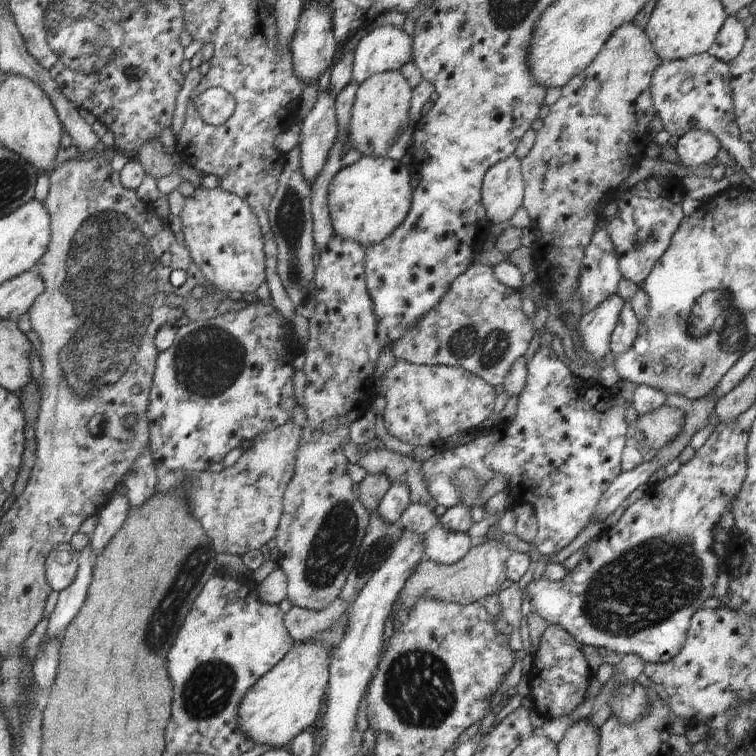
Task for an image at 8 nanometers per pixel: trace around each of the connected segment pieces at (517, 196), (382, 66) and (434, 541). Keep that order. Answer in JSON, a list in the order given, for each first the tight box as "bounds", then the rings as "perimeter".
[{"bounds":[481,154,525,225],"perimeter":[[[512,154],[489,168],[481,186],[486,217],[493,225],[507,223],[523,205],[525,184],[521,160]]]},{"bounds":[351,26,413,86],"perimeter":[[[385,26],[376,30],[368,30],[368,34],[362,38],[355,50],[353,51],[353,69],[351,80],[358,83],[359,86],[372,75],[383,73],[386,71],[399,71],[401,66],[412,60],[413,40],[402,29],[394,28],[393,26]]]},{"bounds":[423,520,472,564],"perimeter":[[[438,520],[424,535],[423,558],[439,564],[454,564],[462,560],[471,547],[472,540],[467,532],[444,528]]]}]

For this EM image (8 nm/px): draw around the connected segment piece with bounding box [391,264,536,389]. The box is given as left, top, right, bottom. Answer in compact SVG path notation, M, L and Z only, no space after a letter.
M472 264L452 282L446 296L406 336L402 334L391 354L396 361L416 365L462 368L501 389L512 364L525 356L536 333L522 310L521 293L498 282L492 266Z

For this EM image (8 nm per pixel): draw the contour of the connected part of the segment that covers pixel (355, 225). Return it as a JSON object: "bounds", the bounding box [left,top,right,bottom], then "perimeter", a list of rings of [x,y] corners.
{"bounds":[327,156,413,247],"perimeter":[[[387,156],[362,157],[352,165],[342,167],[328,185],[327,205],[334,233],[364,247],[390,237],[406,219],[412,204],[413,190],[406,167]]]}

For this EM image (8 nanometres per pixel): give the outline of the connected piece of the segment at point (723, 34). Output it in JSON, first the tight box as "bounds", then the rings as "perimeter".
{"bounds":[707,15,747,64],"perimeter":[[[728,15],[716,35],[714,44],[707,52],[729,64],[742,50],[746,35],[747,29],[744,27],[744,22]]]}

